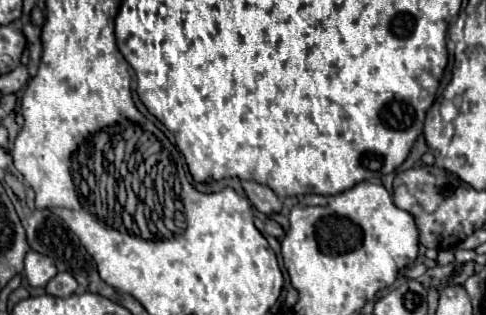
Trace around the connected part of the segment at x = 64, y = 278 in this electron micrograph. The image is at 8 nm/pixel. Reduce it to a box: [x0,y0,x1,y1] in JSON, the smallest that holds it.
[45,273,77,297]

